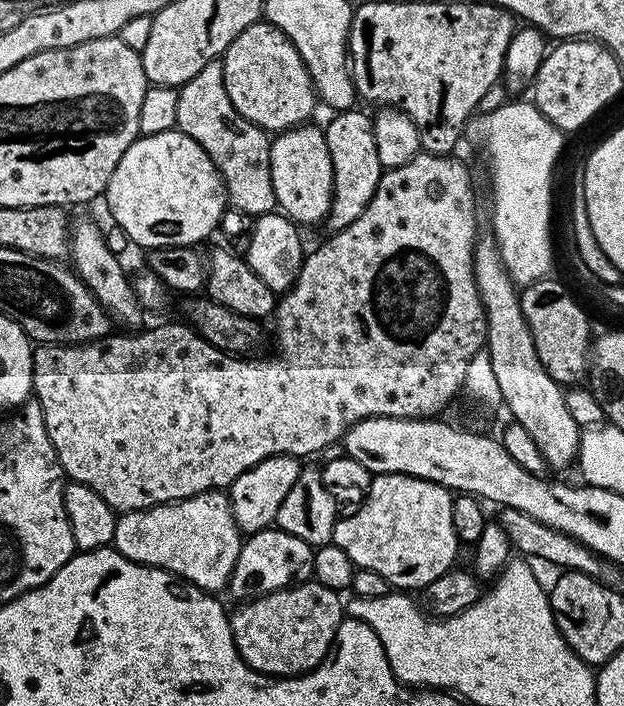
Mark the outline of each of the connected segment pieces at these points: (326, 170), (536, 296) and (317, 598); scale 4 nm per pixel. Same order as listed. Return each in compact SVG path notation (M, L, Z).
M305 122L299 127L286 129L279 133L270 143L270 182L274 182L274 198L279 211L297 225L316 224L327 221L328 211L332 205L332 187L334 170L330 162L330 150L326 146L323 127Z
M552 279L535 280L520 292L522 314L534 338L534 350L538 354L538 362L542 362L546 374L550 374L550 378L554 378L561 386L576 386L583 381L580 379L583 376L585 379L590 372L590 349L594 343L594 331L592 332L591 326L588 325L588 316L584 313L583 306L568 293L567 286Z
M309 582L243 601L230 616L238 654L255 672L273 678L313 672L328 657L336 632L346 619L346 604L343 599L340 601L340 596L335 588Z

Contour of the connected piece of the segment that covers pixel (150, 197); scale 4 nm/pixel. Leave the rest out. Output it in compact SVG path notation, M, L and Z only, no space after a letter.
M185 132L141 135L122 154L106 193L116 224L144 250L196 246L220 227L226 207L224 183L206 150Z

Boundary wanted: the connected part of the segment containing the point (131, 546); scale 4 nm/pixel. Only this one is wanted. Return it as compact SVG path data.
M227 491L203 492L173 504L159 504L116 517L112 544L127 560L173 572L209 594L223 593L232 576L242 543L240 527L234 522Z

